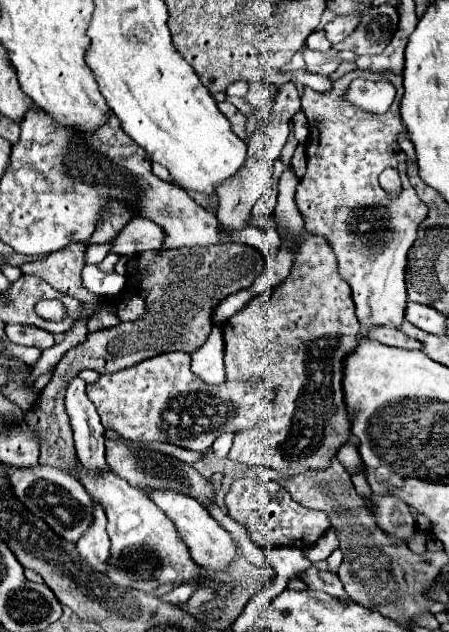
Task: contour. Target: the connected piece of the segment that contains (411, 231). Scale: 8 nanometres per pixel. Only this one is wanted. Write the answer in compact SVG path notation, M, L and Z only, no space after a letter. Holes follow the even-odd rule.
M356 69L342 79L336 79L334 89L326 95L314 93L310 87L304 89L302 93L302 111L308 117L310 125L310 135L306 139L306 159L308 159L308 171L304 179L298 183L296 189L296 205L298 211L304 217L306 231L324 235L330 247L336 253L338 259L338 273L342 275L344 281L350 283L354 303L356 303L356 317L360 321L360 335L368 335L370 327L376 325L386 325L386 327L400 327L404 321L404 309L406 309L406 283L404 283L404 271L406 271L406 253L412 247L416 239L418 225L424 221L428 215L428 207L416 197L416 191L410 187L408 175L406 175L406 153L400 151L396 143L396 133L406 131L400 119L400 99L402 99L402 77L394 73L386 73L386 77L394 77L392 83L396 87L396 99L392 107L386 113L368 113L362 111L360 107L348 103L344 95L340 93L340 83L352 83L356 77L370 77L370 79L384 79L382 73L380 77L372 77L378 73L368 73L362 69ZM384 169L396 169L402 179L402 193L398 199L390 199L384 189L378 185L378 175Z

